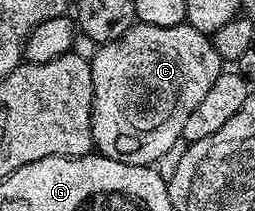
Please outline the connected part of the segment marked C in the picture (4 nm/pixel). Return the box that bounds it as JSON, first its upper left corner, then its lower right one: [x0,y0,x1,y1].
[89,22,224,166]

